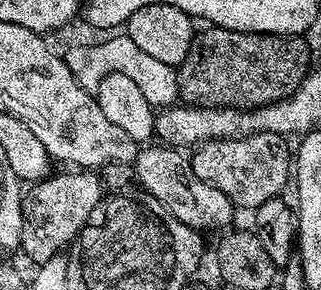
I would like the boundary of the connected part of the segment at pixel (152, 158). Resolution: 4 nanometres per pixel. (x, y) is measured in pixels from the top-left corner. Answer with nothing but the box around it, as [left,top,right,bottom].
[134,143,234,231]

